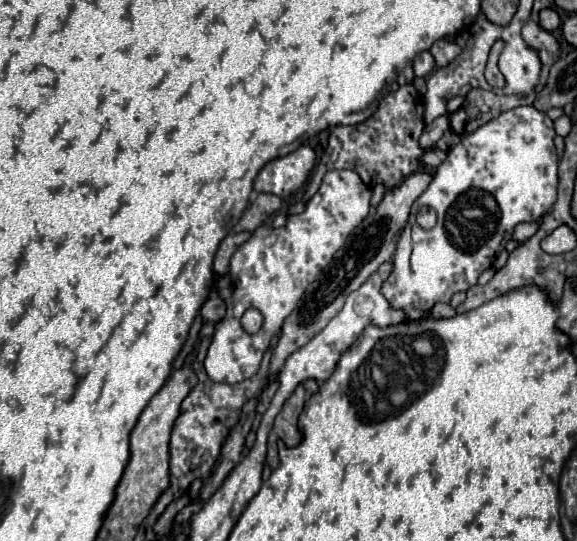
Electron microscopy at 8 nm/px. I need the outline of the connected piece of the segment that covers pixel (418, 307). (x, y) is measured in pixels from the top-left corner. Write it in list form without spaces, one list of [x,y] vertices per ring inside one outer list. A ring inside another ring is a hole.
[[[519,106],[463,136],[461,142],[447,152],[447,158],[433,174],[429,188],[411,208],[393,254],[393,272],[381,286],[381,294],[387,298],[391,308],[403,310],[407,320],[427,318],[436,303],[448,303],[455,292],[465,292],[477,284],[479,274],[493,264],[495,254],[499,254],[505,238],[513,234],[517,224],[537,222],[545,212],[549,212],[557,198],[557,154],[553,138],[555,128],[547,114],[533,106]],[[421,206],[431,206],[437,212],[437,224],[431,230],[423,230],[416,222]]]

